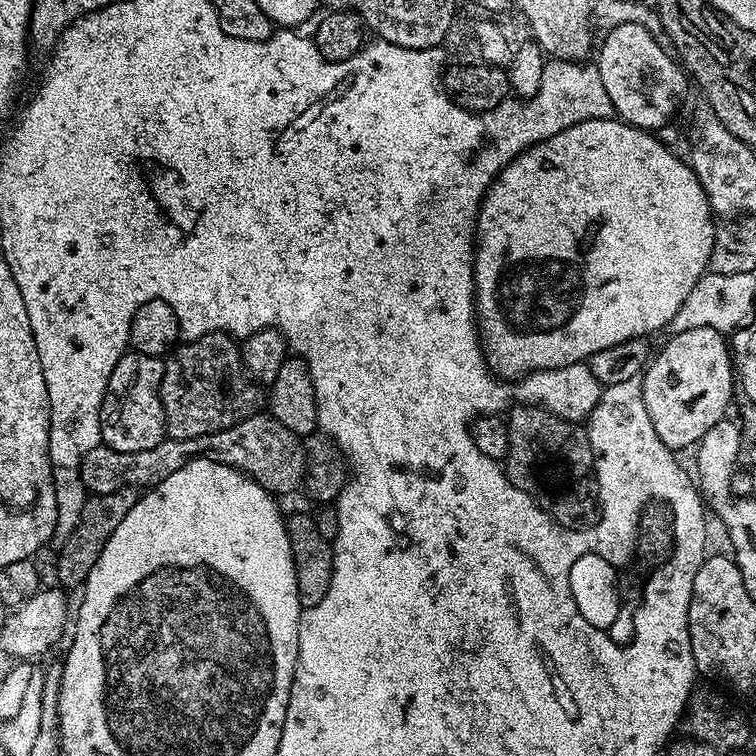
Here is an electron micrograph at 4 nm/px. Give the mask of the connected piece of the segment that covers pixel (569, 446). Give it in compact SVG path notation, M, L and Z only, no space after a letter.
M526 404L523 406L516 406L507 413L506 423L508 425L508 454L506 457L506 471L512 480L514 486L518 486L526 494L530 494L532 499L545 509L549 516L560 525L564 530L579 530L582 528L592 527L594 521L598 516L598 476L594 471L592 472L592 460L594 461L594 444L590 439L589 433L585 431L579 423L572 423L568 420L562 419L548 412L544 407L536 407L534 405Z

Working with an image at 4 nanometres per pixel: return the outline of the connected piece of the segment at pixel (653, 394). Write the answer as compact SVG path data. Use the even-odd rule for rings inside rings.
M713 328L686 330L669 335L664 349L651 357L650 363L642 373L644 381L644 401L646 414L650 414L650 422L654 422L654 430L658 430L658 438L667 448L681 450L691 449L699 444L700 439L718 421L725 419L727 406L734 400L734 361L730 355L730 344L725 333Z

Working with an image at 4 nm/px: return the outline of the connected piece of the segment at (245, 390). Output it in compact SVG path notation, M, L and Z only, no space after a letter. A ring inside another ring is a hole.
M208 332L202 338L181 343L164 360L160 383L167 439L202 438L257 415L256 407L266 400L260 391L261 385L249 377L240 358L240 344L228 333Z

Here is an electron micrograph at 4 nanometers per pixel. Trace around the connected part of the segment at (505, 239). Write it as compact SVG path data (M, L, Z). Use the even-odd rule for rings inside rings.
M620 118L578 122L578 126L570 126L554 134L554 138L546 138L530 146L497 174L480 204L480 217L476 220L476 255L472 261L480 342L488 367L497 376L519 378L534 371L578 364L598 354L598 350L606 350L606 346L651 337L651 332L671 325L674 314L678 314L678 306L686 302L686 294L690 294L690 290L694 290L696 283L709 271L718 224L708 205L706 190L702 190L702 182L698 182L687 159L680 157L679 160L658 136Z

